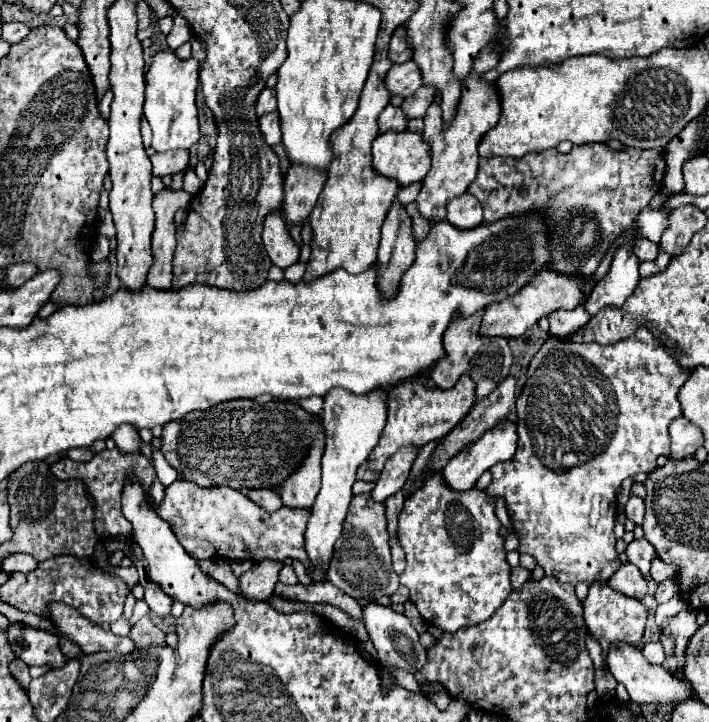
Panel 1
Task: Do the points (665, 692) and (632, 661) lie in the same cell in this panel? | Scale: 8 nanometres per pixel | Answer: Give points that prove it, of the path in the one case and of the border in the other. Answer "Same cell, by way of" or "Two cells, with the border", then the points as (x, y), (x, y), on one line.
Same cell, by way of (657, 682)

